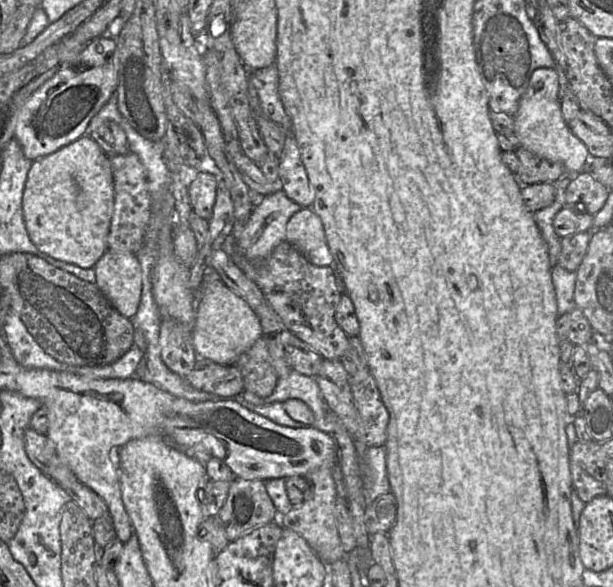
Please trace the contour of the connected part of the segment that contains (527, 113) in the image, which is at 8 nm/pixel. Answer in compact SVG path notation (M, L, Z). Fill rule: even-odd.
M541 67L533 71L513 118L514 134L519 141L519 147L549 161L562 163L568 174L576 175L588 168L589 159L592 157L585 144L572 133L563 118L556 68Z

